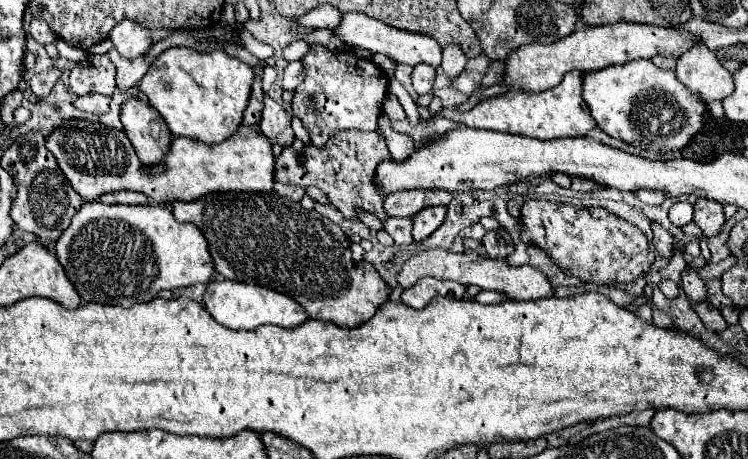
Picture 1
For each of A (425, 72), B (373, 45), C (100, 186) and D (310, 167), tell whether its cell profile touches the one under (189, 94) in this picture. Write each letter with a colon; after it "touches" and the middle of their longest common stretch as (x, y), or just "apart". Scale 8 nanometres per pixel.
A: apart
B: apart
C: touches (207, 142)
D: apart

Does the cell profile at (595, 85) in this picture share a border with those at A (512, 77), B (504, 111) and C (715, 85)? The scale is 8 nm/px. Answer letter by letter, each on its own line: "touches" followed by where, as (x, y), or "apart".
A: touches (617, 64)
B: touches (586, 102)
C: touches (688, 87)

